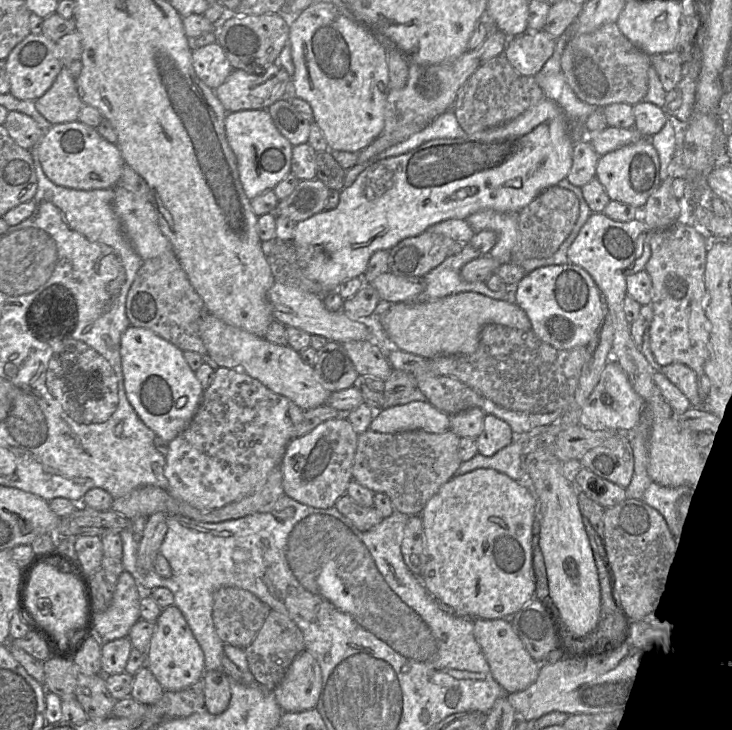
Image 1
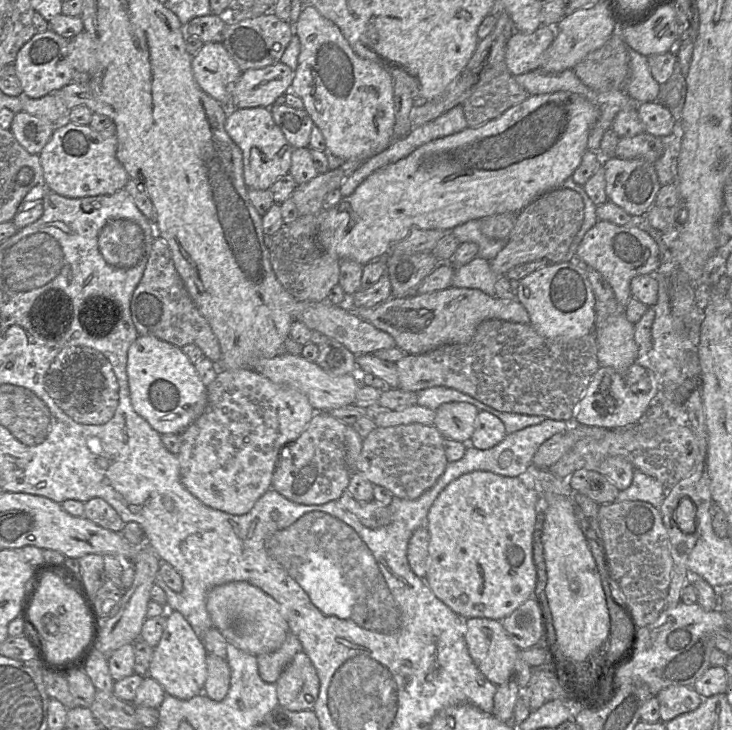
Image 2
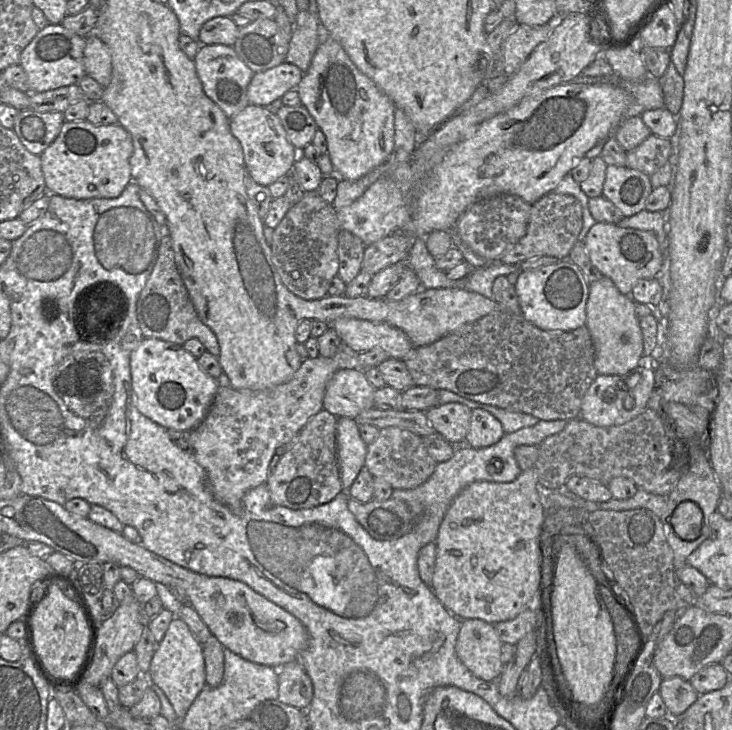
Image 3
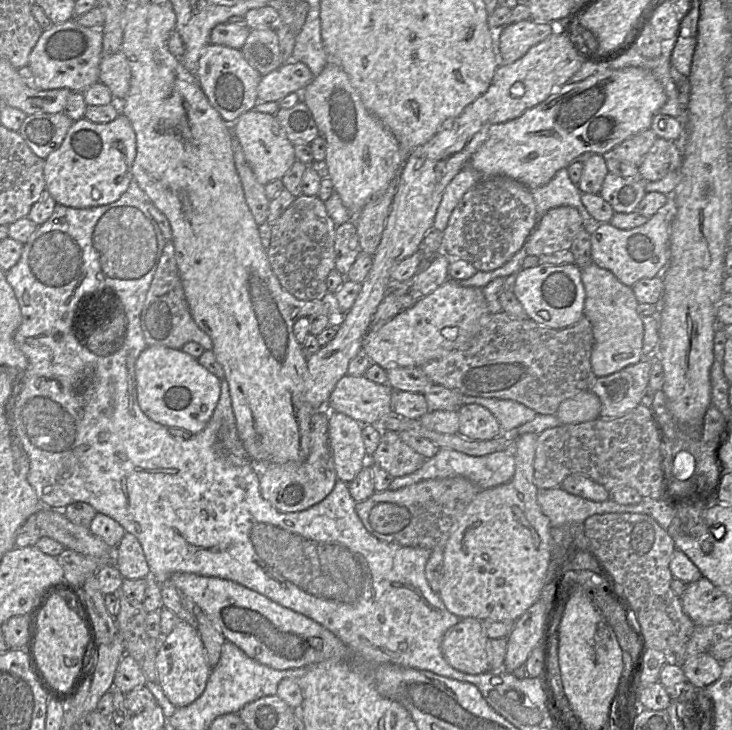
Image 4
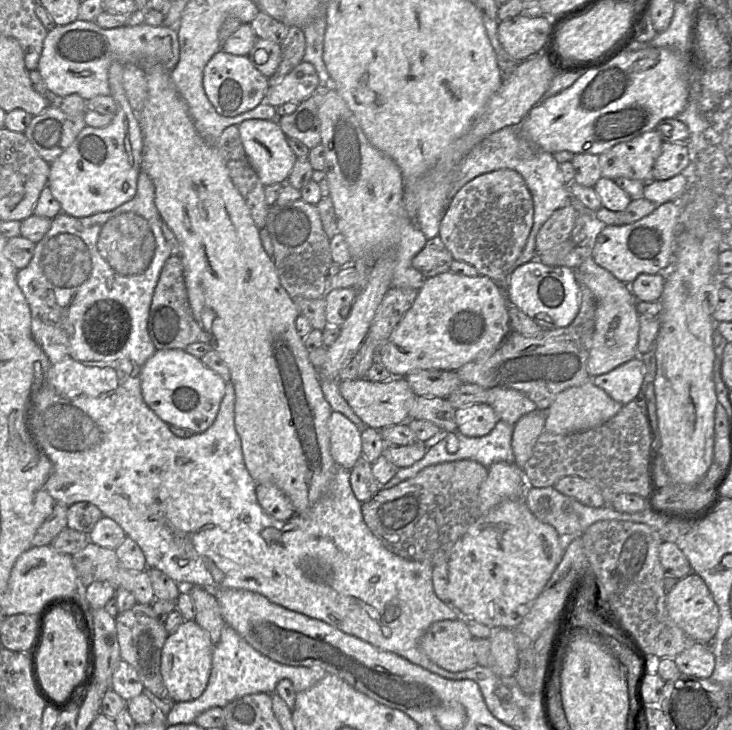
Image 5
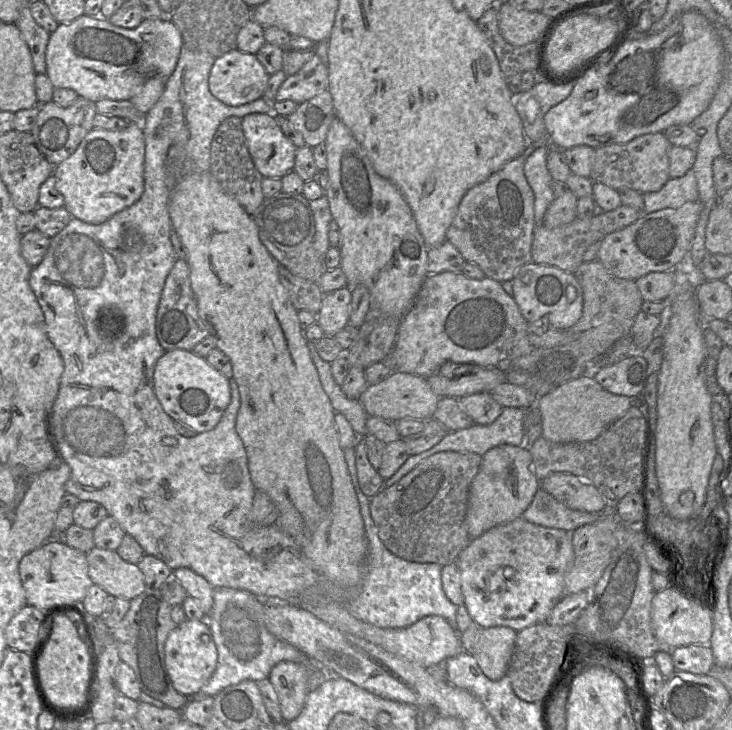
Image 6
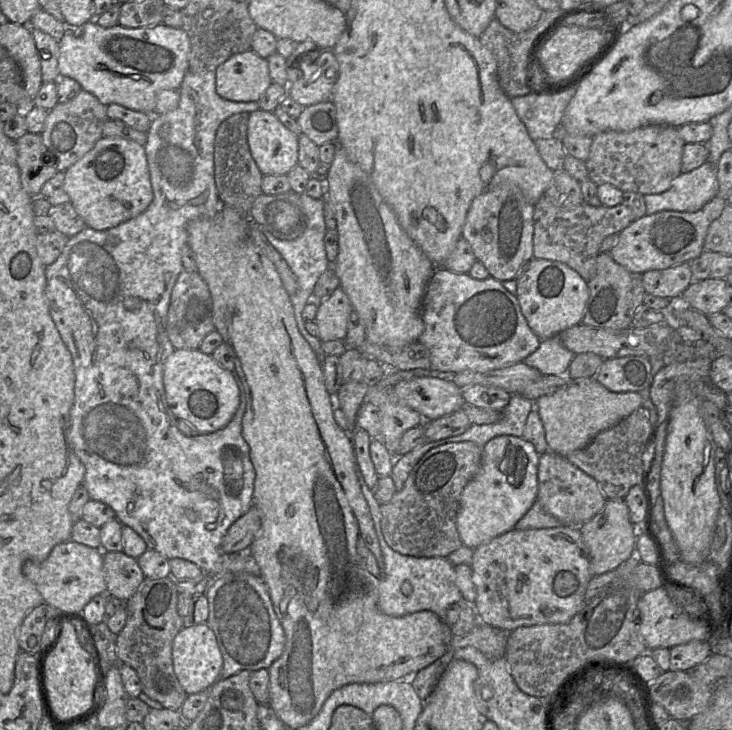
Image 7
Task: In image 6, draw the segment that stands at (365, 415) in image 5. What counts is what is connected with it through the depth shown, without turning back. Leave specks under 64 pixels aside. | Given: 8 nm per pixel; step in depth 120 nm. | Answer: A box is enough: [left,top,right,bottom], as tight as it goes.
[359,371,438,421]

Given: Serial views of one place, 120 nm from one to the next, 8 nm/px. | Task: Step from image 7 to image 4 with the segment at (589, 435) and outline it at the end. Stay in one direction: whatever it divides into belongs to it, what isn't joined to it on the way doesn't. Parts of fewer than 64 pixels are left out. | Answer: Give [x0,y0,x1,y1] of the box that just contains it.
[556,390,601,425]

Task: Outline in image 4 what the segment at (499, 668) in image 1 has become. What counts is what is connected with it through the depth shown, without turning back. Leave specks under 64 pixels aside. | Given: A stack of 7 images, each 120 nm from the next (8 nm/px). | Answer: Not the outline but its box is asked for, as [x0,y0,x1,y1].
[441,618,490,675]

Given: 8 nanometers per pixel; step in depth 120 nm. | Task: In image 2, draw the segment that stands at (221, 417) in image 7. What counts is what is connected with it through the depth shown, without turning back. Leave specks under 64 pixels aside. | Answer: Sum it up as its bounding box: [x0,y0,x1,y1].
[127,335,207,434]

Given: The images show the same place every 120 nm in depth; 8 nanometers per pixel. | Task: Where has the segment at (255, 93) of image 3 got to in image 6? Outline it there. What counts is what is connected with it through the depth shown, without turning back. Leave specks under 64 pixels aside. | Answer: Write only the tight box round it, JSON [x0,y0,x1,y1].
[275,55,328,104]

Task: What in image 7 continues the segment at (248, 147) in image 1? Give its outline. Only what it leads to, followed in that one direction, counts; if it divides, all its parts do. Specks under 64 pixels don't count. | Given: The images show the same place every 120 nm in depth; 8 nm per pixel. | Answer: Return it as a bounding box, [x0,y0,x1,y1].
[247,109,298,176]

